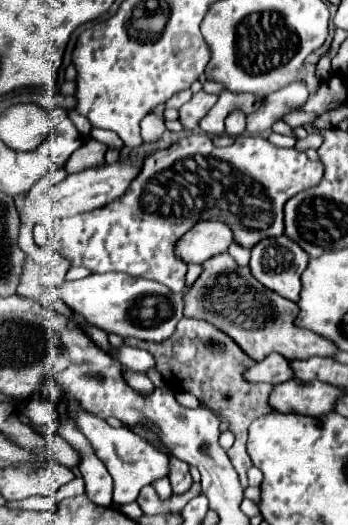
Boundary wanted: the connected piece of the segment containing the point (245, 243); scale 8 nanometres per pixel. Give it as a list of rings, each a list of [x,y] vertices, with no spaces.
[[[195,133],[195,135],[189,135],[189,137],[179,139],[177,143],[173,143],[173,145],[171,145],[169,149],[165,149],[165,151],[155,151],[153,155],[149,155],[149,157],[145,159],[145,163],[143,163],[141,173],[131,181],[129,189],[127,189],[119,199],[115,199],[115,201],[111,201],[109,205],[99,207],[99,209],[95,209],[95,211],[87,211],[87,213],[79,213],[79,215],[61,219],[61,221],[57,223],[57,229],[55,229],[55,235],[53,235],[55,249],[57,249],[65,259],[69,259],[73,267],[87,267],[87,269],[93,271],[93,273],[123,271],[123,273],[129,273],[129,275],[133,275],[133,277],[145,277],[145,279],[159,281],[159,283],[167,285],[167,287],[173,289],[173,291],[183,291],[185,288],[185,275],[188,270],[188,265],[173,255],[173,245],[175,245],[177,237],[181,237],[183,233],[187,233],[187,231],[195,225],[195,215],[201,215],[199,219],[225,219],[227,225],[229,225],[231,231],[233,231],[233,241],[235,241],[237,245],[245,247],[245,249],[253,249],[253,245],[257,245],[257,241],[283,235],[283,231],[285,231],[285,225],[283,225],[283,207],[285,207],[285,201],[289,201],[291,197],[295,197],[297,193],[301,193],[303,189],[309,189],[309,187],[317,185],[317,181],[321,181],[321,177],[323,177],[323,165],[321,165],[321,161],[311,161],[305,153],[297,151],[295,147],[293,147],[293,149],[281,149],[281,147],[271,145],[271,143],[269,143],[267,139],[263,139],[263,137],[237,137],[235,143],[233,143],[231,147],[215,147],[207,135]]]

